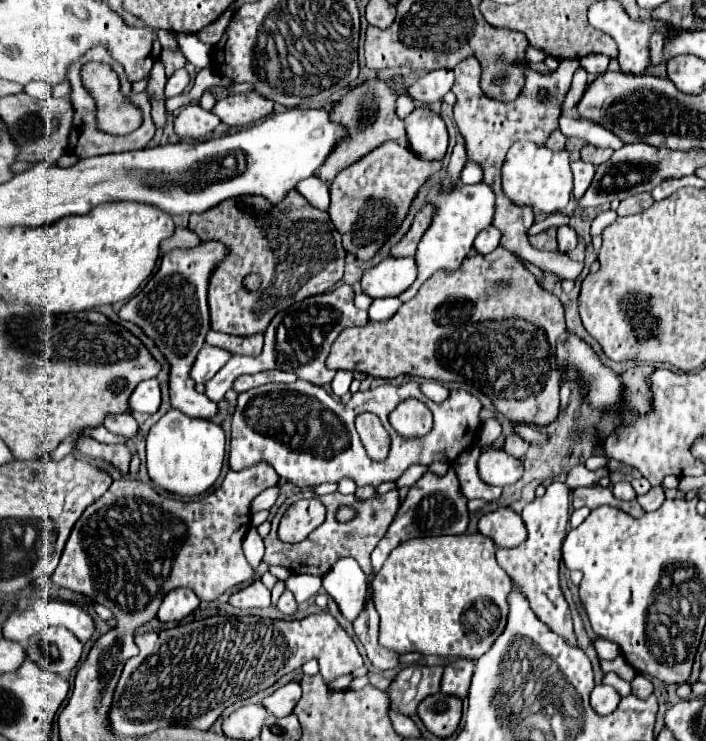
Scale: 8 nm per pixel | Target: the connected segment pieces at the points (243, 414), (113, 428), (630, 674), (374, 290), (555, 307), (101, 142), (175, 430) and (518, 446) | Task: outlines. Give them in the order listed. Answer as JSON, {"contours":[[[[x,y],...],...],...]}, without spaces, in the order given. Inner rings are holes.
{"contours":[[[[297,380],[293,384],[263,384],[241,392],[237,398],[231,418],[229,464],[231,470],[243,470],[263,460],[271,464],[281,478],[301,488],[323,482],[339,482],[341,478],[351,478],[357,486],[377,488],[383,482],[395,482],[411,464],[453,464],[459,452],[477,444],[481,408],[481,400],[467,390],[449,390],[449,398],[443,404],[431,402],[421,394],[417,382],[401,386],[383,384],[367,392],[357,392],[351,396],[349,404],[333,400],[321,386],[305,380]],[[407,398],[419,398],[433,412],[433,430],[423,438],[399,436],[389,424],[389,414]],[[363,412],[377,414],[391,436],[391,450],[381,462],[373,462],[367,456],[359,434],[355,432],[355,416]]],[[[119,414],[119,416],[107,416],[103,424],[109,432],[133,438],[137,434],[137,420],[131,414]]],[[[617,656],[617,658],[611,660],[611,662],[601,660],[601,668],[603,668],[605,674],[607,674],[607,672],[615,672],[617,676],[621,676],[621,678],[627,680],[627,682],[631,682],[631,680],[637,676],[637,672],[627,664],[627,660],[625,660],[623,656]]],[[[385,258],[377,266],[365,270],[361,288],[371,298],[399,296],[417,278],[417,266],[413,258]]],[[[499,246],[491,254],[465,258],[455,272],[435,272],[419,288],[415,300],[405,302],[387,322],[367,322],[365,326],[345,328],[331,346],[327,368],[359,370],[373,378],[387,380],[407,374],[439,382],[467,382],[487,394],[497,412],[505,414],[511,422],[547,426],[555,422],[559,414],[559,370],[555,348],[563,332],[565,312],[559,298],[543,290],[517,256]],[[495,280],[509,284],[493,296],[491,284],[495,284]]],[[[95,46],[87,52],[87,56],[75,60],[75,64],[71,64],[71,68],[67,68],[67,80],[71,84],[71,92],[69,92],[69,100],[71,100],[71,106],[75,108],[75,116],[73,116],[73,126],[71,126],[71,136],[69,136],[69,152],[73,152],[75,156],[79,158],[89,158],[89,156],[99,156],[99,154],[111,154],[111,152],[125,152],[125,150],[141,150],[145,148],[153,134],[155,134],[155,124],[151,120],[151,96],[143,90],[143,92],[133,92],[131,88],[131,82],[127,80],[125,72],[123,72],[123,66],[111,58],[111,54],[107,52],[107,48],[103,46]],[[85,62],[107,62],[109,66],[113,66],[113,70],[119,74],[119,80],[121,80],[121,88],[123,88],[123,94],[125,96],[131,96],[131,100],[143,110],[143,124],[141,128],[137,128],[135,132],[127,134],[127,136],[111,136],[111,134],[105,134],[105,132],[99,132],[97,126],[95,126],[95,102],[91,98],[91,94],[87,94],[87,90],[81,86],[79,82],[79,70]]],[[[169,410],[147,434],[147,470],[151,480],[179,496],[199,496],[219,478],[225,458],[223,428],[211,420],[189,418],[179,410]]],[[[511,434],[505,440],[505,452],[511,454],[511,456],[515,456],[515,458],[521,458],[527,452],[527,448],[529,448],[529,444],[523,438],[519,438],[517,434]]]]}

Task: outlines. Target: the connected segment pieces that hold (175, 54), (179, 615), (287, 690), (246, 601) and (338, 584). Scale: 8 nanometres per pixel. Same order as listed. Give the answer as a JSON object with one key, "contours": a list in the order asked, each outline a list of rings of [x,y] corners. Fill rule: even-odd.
{"contours":[[[[163,48],[163,50],[161,50],[159,62],[165,66],[167,76],[171,76],[175,70],[179,70],[179,68],[183,68],[183,66],[187,64],[183,52],[181,52],[181,50],[171,50],[171,48]]],[[[175,588],[165,598],[157,612],[157,618],[161,622],[181,622],[191,612],[195,612],[199,606],[199,598],[189,588]]],[[[289,682],[289,684],[277,688],[271,696],[267,696],[263,700],[263,706],[269,714],[273,714],[277,718],[283,718],[283,716],[293,712],[299,698],[301,698],[301,686],[297,682]]],[[[255,580],[247,588],[235,592],[229,598],[229,604],[235,608],[269,608],[271,592],[265,588],[265,584],[261,580]]],[[[351,558],[339,560],[339,564],[335,564],[327,576],[323,576],[323,588],[337,602],[343,618],[349,622],[353,622],[365,608],[367,576]]]]}

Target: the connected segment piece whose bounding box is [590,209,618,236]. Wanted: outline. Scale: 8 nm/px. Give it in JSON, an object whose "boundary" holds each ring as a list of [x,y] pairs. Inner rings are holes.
{"boundary":[[[611,209],[601,212],[592,222],[590,233],[592,236],[601,235],[603,230],[617,219],[616,211]]]}

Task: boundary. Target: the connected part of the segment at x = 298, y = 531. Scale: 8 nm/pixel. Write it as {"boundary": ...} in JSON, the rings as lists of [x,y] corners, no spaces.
{"boundary":[[[317,497],[297,500],[281,518],[279,538],[283,542],[301,542],[325,522],[325,517],[326,508]]]}

